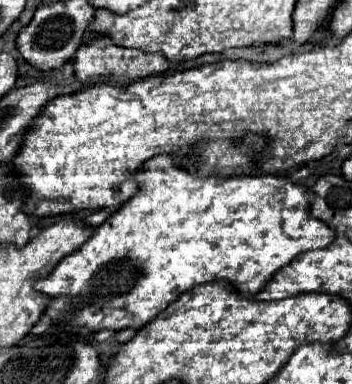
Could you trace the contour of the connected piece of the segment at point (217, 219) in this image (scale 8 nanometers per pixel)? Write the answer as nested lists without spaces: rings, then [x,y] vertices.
[[[159,154],[151,160],[147,160],[143,164],[143,170],[139,168],[137,176],[135,176],[135,182],[139,186],[139,192],[123,202],[115,214],[111,214],[101,226],[95,228],[95,234],[91,234],[91,238],[79,248],[75,250],[73,254],[69,254],[67,258],[63,258],[51,274],[47,274],[45,278],[39,278],[35,280],[35,290],[41,292],[43,296],[49,296],[49,306],[47,310],[43,312],[47,318],[51,318],[53,324],[65,324],[73,330],[73,334],[79,334],[81,328],[89,328],[91,332],[99,332],[99,330],[123,330],[123,328],[143,328],[149,320],[153,320],[161,310],[165,310],[171,302],[175,302],[183,292],[191,290],[193,286],[199,286],[199,284],[209,284],[209,282],[217,282],[217,280],[227,280],[227,284],[231,284],[233,288],[237,288],[239,292],[247,294],[247,296],[253,296],[257,294],[265,282],[283,266],[287,266],[293,258],[297,258],[299,254],[303,252],[309,252],[309,250],[319,250],[319,248],[327,248],[333,238],[335,238],[335,232],[331,228],[325,226],[325,222],[319,222],[317,218],[313,218],[307,210],[307,204],[309,204],[309,190],[283,178],[283,176],[271,176],[271,174],[255,174],[255,176],[239,176],[239,178],[221,178],[217,174],[213,176],[199,176],[195,172],[189,172],[181,166],[175,164],[173,156],[169,154]]]

